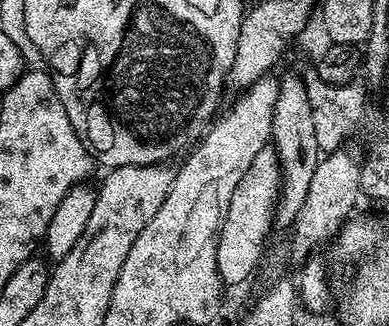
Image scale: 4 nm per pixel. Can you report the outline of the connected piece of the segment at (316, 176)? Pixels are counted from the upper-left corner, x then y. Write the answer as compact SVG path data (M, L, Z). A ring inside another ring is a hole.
M346 151L325 153L312 174L308 194L304 197L304 206L300 206L300 214L296 214L292 225L294 241L290 244L290 256L298 260L297 262L305 261L313 253L310 252L313 248L320 247L326 239L329 241L343 223L351 219L353 212L350 211L362 192L362 165L359 157Z

